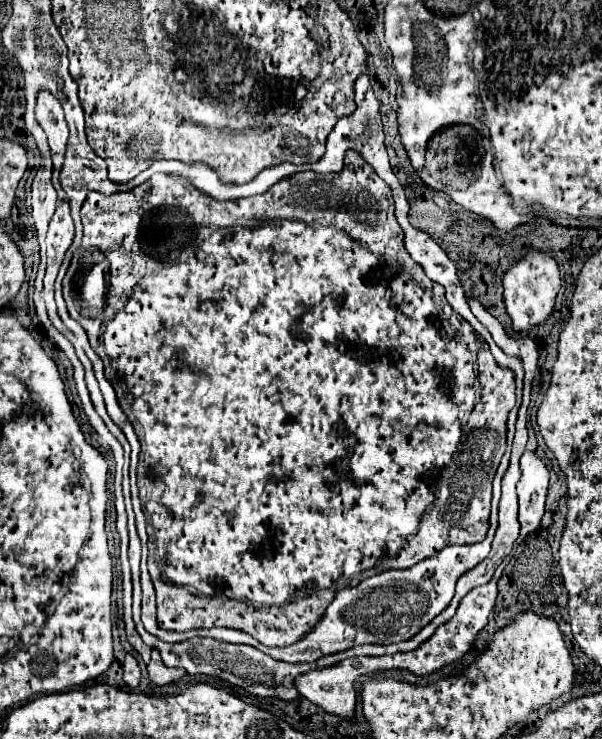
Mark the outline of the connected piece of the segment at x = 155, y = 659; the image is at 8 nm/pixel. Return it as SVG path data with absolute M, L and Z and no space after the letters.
M156 648L152 650L152 660L150 660L150 664L148 664L148 676L150 676L150 680L152 680L154 684L164 686L164 684L168 684L168 682L180 680L184 674L186 674L184 668L166 668L166 664L162 664L160 652L158 652Z

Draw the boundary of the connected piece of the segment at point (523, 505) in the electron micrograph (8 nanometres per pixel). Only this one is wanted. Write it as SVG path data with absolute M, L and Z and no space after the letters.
M530 450L522 454L520 468L522 468L522 478L518 482L520 532L534 532L544 516L544 502L550 474L544 460Z

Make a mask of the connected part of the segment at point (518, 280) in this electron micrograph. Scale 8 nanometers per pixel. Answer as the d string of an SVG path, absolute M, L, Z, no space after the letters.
M530 246L526 250L526 254L504 272L502 286L504 286L506 312L512 318L514 330L532 328L532 326L544 322L554 310L554 300L556 300L556 294L560 290L560 268L558 268L558 262L548 252Z

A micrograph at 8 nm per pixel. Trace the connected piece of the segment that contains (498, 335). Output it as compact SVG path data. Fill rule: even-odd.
M470 298L468 300L470 302L470 308L472 308L472 312L474 312L474 316L488 328L488 332L492 334L492 338L494 338L494 342L496 344L502 344L504 340L506 340L506 328L484 308L484 304L480 302L480 300L474 300L474 298Z

